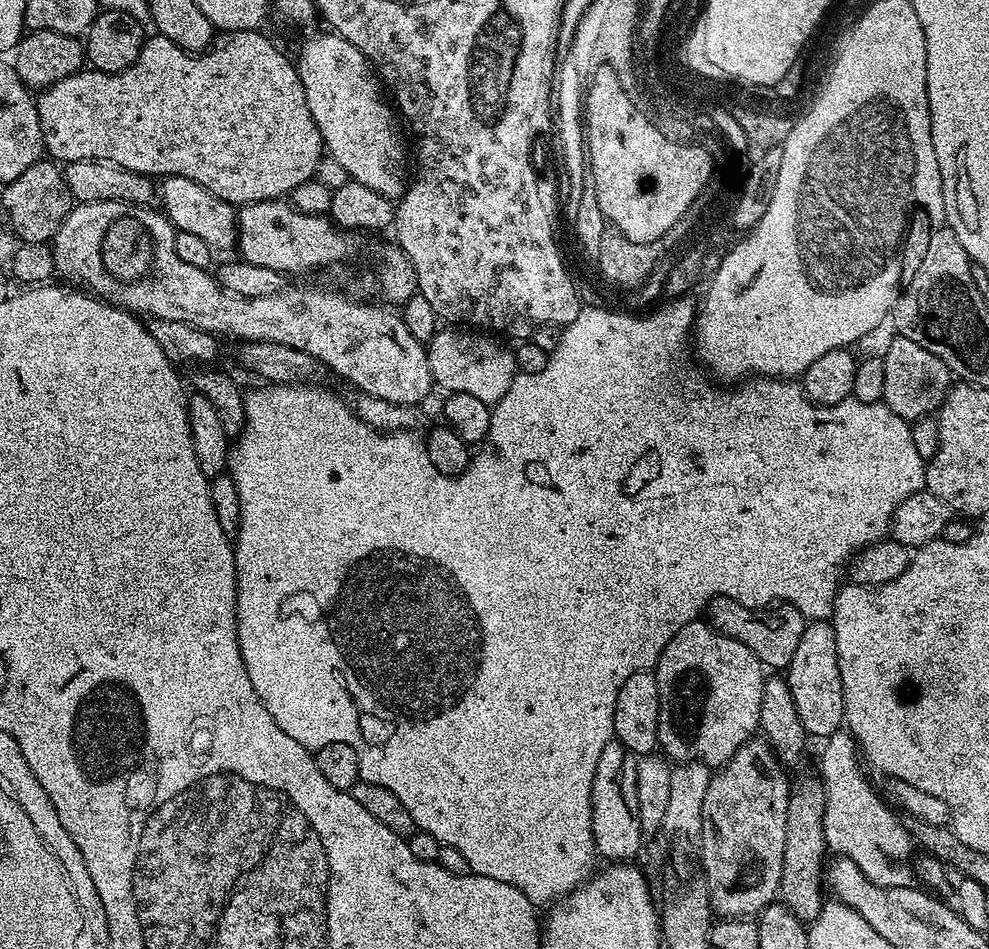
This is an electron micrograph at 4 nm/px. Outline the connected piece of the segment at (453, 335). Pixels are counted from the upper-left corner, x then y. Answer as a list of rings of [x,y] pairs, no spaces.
[[[466,328],[445,329],[439,329],[427,345],[433,383],[445,393],[468,393],[490,406],[495,405],[515,383],[518,371],[515,353],[487,333]]]

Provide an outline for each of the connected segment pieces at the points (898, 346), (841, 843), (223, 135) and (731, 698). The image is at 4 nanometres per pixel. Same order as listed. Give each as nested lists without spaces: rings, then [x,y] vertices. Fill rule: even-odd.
[[[899,334],[893,337],[888,349],[882,352],[886,368],[884,374],[886,390],[882,403],[903,420],[915,422],[920,417],[927,417],[939,409],[948,396],[949,388],[953,387],[954,377],[938,357],[930,354],[930,350],[922,350],[918,342],[910,342],[910,338]]]
[[[841,730],[835,732],[833,736],[827,737],[824,749],[820,752],[820,772],[818,771],[819,779],[824,781],[824,793],[826,794],[826,806],[824,807],[824,837],[828,843],[828,848],[831,851],[836,851],[835,855],[837,857],[845,856],[850,858],[850,862],[854,862],[854,866],[858,866],[858,870],[862,870],[862,874],[870,882],[874,882],[878,886],[883,888],[911,888],[913,887],[914,880],[912,880],[912,842],[914,846],[914,836],[911,836],[910,833],[904,829],[904,824],[895,816],[894,813],[888,809],[888,804],[879,796],[878,793],[872,789],[872,784],[870,781],[864,777],[864,772],[860,769],[860,764],[862,765],[861,757],[858,755],[858,745],[855,738],[853,738],[851,732],[847,730]]]
[[[263,31],[254,32],[225,32],[217,35],[212,41],[212,47],[206,52],[193,54],[182,50],[170,38],[159,34],[147,37],[138,54],[138,58],[126,70],[121,72],[98,72],[95,70],[81,70],[72,76],[62,78],[58,82],[49,84],[35,97],[36,109],[42,122],[44,135],[44,151],[57,162],[70,160],[109,160],[121,164],[126,170],[141,172],[143,176],[163,178],[166,176],[181,176],[190,178],[206,190],[218,194],[226,202],[234,206],[243,206],[262,202],[263,200],[278,200],[287,197],[302,182],[313,179],[317,175],[316,167],[320,164],[320,155],[325,155],[324,140],[320,137],[318,126],[310,114],[310,106],[306,106],[306,94],[296,73],[295,63],[271,40],[263,36]]]
[[[703,619],[682,626],[662,650],[654,669],[660,695],[658,744],[663,755],[672,762],[705,764],[710,770],[724,767],[747,740],[757,735],[762,714],[762,690],[766,666],[742,642],[718,634]]]

